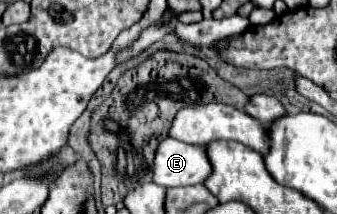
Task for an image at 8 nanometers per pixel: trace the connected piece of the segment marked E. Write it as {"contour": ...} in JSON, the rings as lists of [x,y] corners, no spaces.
{"contour":[[[164,139],[158,145],[154,159],[154,183],[162,187],[198,185],[212,173],[210,159],[204,147],[182,143],[178,139]]]}

